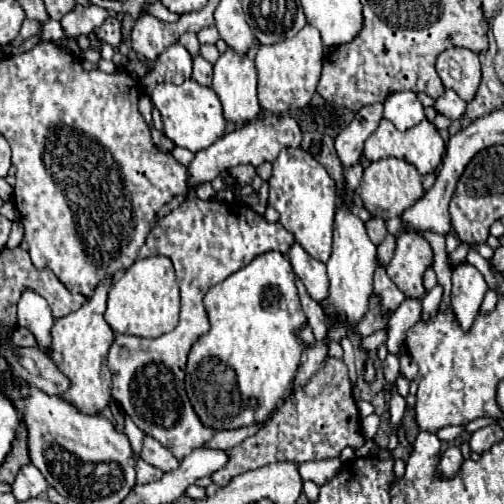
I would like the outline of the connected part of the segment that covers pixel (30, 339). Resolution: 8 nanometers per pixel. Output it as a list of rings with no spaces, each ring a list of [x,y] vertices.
[[[15,328],[13,334],[11,334],[11,338],[9,338],[9,342],[11,342],[11,346],[15,346],[15,348],[19,348],[19,346],[31,348],[31,346],[37,344],[35,336],[33,336],[27,328]]]

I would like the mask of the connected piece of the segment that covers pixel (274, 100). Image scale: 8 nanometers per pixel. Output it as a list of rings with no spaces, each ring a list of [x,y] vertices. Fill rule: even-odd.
[[[305,24],[303,30],[299,30],[293,38],[273,46],[259,46],[255,66],[259,74],[259,104],[263,110],[283,114],[307,106],[315,94],[323,66],[323,44],[319,30]]]

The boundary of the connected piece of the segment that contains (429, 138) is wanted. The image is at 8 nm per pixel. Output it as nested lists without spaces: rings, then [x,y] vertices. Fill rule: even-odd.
[[[383,118],[381,124],[379,124],[379,128],[367,138],[363,156],[365,156],[367,160],[371,160],[371,162],[373,162],[373,160],[381,160],[381,158],[389,158],[389,156],[393,156],[393,158],[403,158],[405,162],[413,164],[413,166],[419,170],[421,176],[427,176],[427,174],[437,172],[437,168],[439,168],[439,164],[441,164],[441,160],[443,160],[443,152],[445,152],[445,140],[441,138],[441,134],[437,132],[437,128],[435,128],[433,122],[423,120],[423,122],[419,122],[417,126],[401,132],[401,130],[397,130],[389,120]]]

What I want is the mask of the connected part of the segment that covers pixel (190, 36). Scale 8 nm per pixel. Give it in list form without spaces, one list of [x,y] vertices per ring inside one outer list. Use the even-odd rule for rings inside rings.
[[[193,32],[183,34],[183,36],[179,38],[179,44],[185,46],[191,56],[197,56],[197,54],[199,54],[199,40],[197,40],[197,34],[193,34]]]

